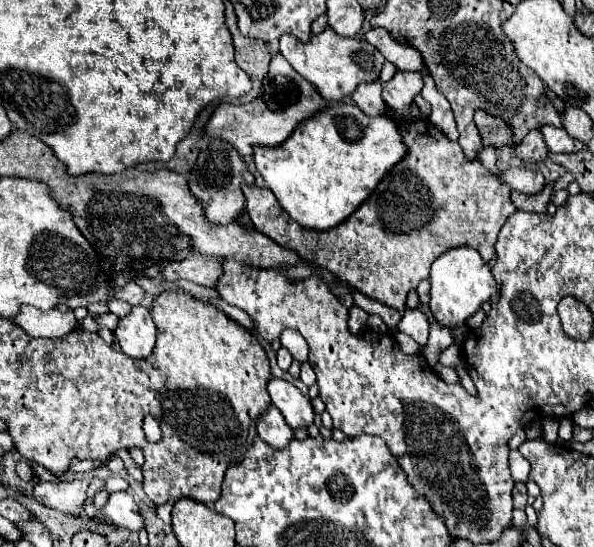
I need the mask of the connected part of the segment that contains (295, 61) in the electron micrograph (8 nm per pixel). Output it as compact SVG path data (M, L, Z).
M326 27L322 33L312 35L308 43L296 39L294 35L282 35L280 39L280 53L290 61L290 65L318 91L324 95L324 99L330 101L342 101L348 97L360 83L372 83L378 81L380 69L384 65L382 55L378 55L378 49L370 47L364 39L350 39L340 37L332 27Z

